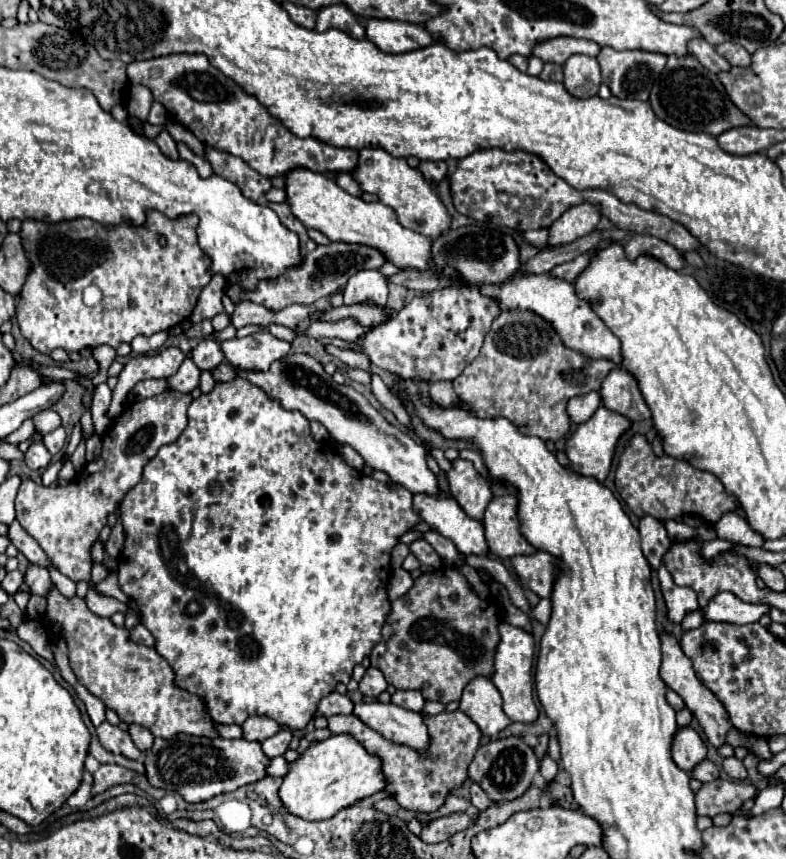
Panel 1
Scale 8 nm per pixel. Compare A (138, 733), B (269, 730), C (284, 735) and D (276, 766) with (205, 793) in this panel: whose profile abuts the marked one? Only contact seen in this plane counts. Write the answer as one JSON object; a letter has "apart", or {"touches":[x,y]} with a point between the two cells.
{"A":{"touches":[151,746]},"B":{"touches":[251,740]},"C":{"touches":[264,752]},"D":{"touches":[266,767]}}

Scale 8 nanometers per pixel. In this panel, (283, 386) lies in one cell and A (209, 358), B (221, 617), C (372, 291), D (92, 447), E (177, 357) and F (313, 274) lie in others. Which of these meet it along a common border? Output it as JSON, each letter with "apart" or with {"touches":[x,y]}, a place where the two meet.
{"A":"apart","B":{"touches":[274,398]},"C":"apart","D":"apart","E":"apart","F":"apart"}

